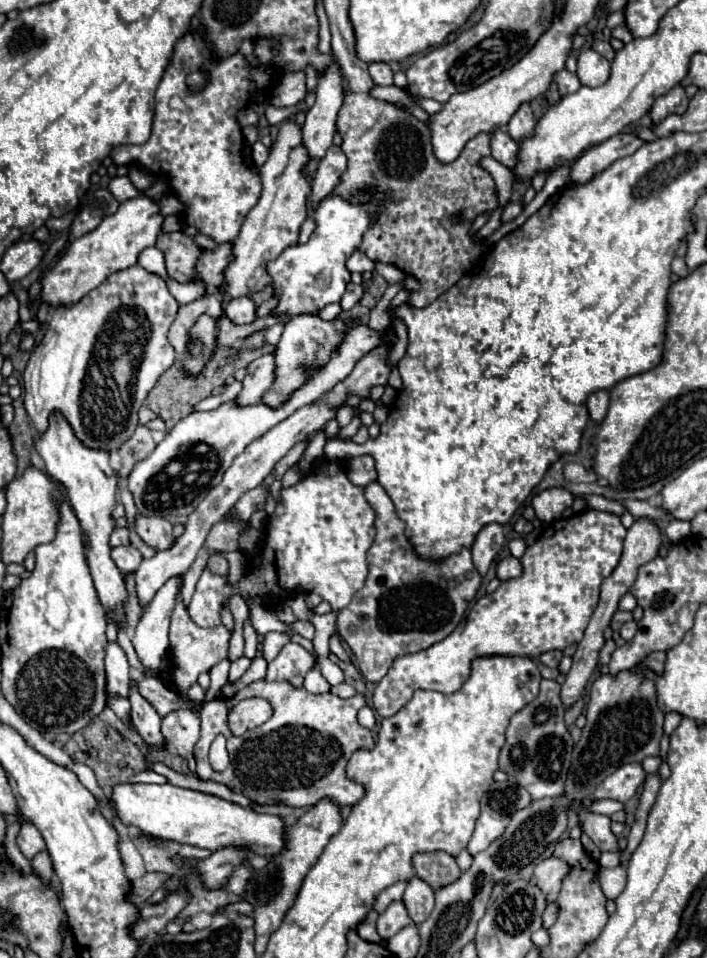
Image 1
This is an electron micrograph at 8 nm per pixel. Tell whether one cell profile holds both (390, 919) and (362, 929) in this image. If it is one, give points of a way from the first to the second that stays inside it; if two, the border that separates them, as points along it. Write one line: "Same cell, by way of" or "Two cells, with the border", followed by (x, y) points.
Two cells, with the border (378, 914), (378, 920), (376, 921), (376, 929), (379, 933), (379, 936), (381, 936), (383, 942)

